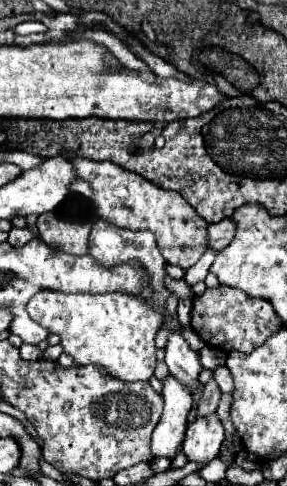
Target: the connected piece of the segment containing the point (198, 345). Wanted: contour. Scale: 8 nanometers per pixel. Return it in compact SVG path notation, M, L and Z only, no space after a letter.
M181 327L181 335L185 337L185 341L189 343L189 347L191 347L195 353L201 353L201 349L205 347L205 343L201 341L201 337L199 337L191 327Z

